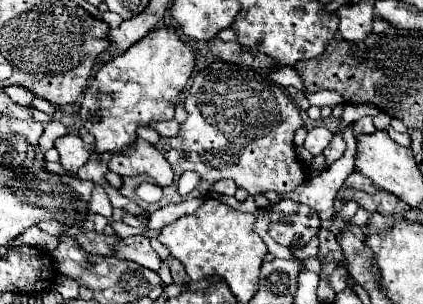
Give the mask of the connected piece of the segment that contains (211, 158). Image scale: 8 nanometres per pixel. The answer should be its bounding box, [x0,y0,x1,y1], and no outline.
[121,61,305,213]

